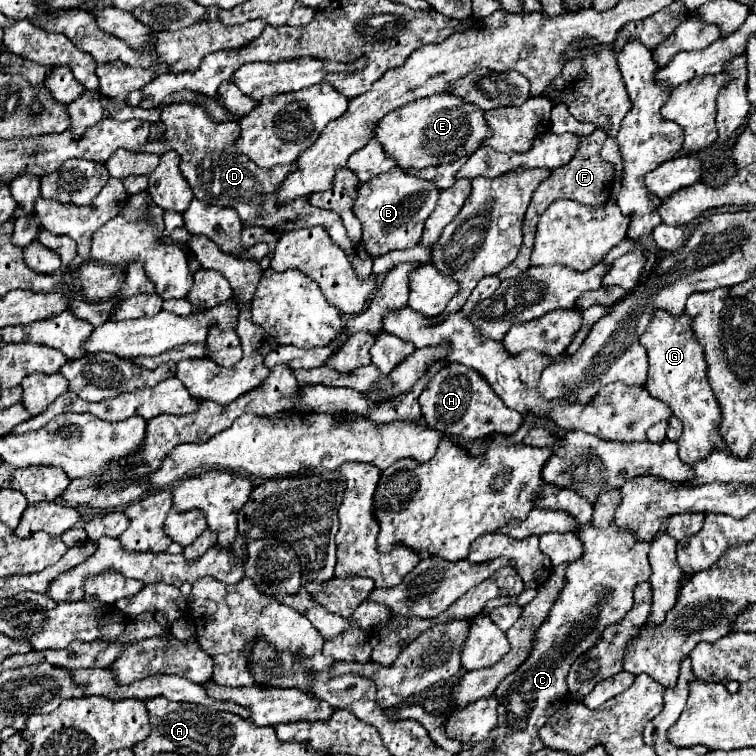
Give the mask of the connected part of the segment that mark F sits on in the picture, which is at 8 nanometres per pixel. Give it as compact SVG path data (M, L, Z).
M596 128L592 134L588 136L582 136L580 138L580 144L578 144L578 150L576 150L576 156L562 168L556 168L552 172L552 176L548 180L544 180L536 190L534 190L534 196L532 196L532 202L526 210L526 218L524 218L524 224L522 224L522 232L524 232L524 242L522 242L522 248L520 248L520 254L518 258L508 266L504 268L504 272L498 274L500 280L508 280L508 278L514 278L518 276L520 272L528 270L530 268L530 254L532 254L532 244L534 244L534 232L536 232L536 222L538 218L542 216L542 212L554 202L554 200L560 200L560 198L568 198L568 200L576 200L580 204L586 204L586 206L600 206L604 204L604 200L610 198L610 190L612 190L612 184L614 184L614 164L606 162L600 158L600 150L602 150L602 144L606 140L606 134Z

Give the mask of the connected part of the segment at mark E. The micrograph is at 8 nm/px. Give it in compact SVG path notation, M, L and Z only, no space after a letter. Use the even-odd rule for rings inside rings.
M444 92L428 98L414 100L404 108L396 108L384 116L380 128L376 128L378 142L384 146L386 154L394 156L400 168L426 168L442 162L452 162L456 158L476 152L484 138L490 138L492 130L484 120L484 110L476 104L464 102L462 98Z

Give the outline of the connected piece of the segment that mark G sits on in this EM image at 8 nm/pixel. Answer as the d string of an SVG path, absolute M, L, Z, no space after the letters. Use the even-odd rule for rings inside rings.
M666 310L652 312L652 320L646 332L640 336L640 344L646 348L650 364L646 390L650 392L652 398L668 404L674 416L684 424L684 432L678 438L680 460L686 464L694 464L720 448L732 454L718 432L720 404L708 384L706 376L708 366L704 360L704 348L700 348L698 338L692 332L692 318L686 312L680 316L672 316Z

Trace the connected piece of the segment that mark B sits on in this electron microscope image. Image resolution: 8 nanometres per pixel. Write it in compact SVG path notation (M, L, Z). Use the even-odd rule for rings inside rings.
M394 168L382 176L374 176L364 182L356 198L356 216L362 222L362 244L366 252L376 258L392 250L412 248L420 242L424 222L434 212L440 190L426 180L416 180L414 176L404 174L400 168Z

